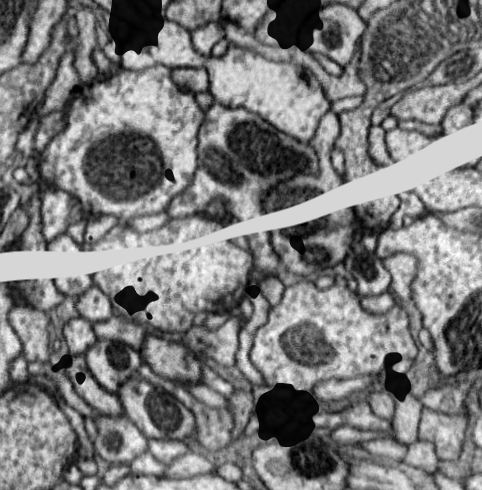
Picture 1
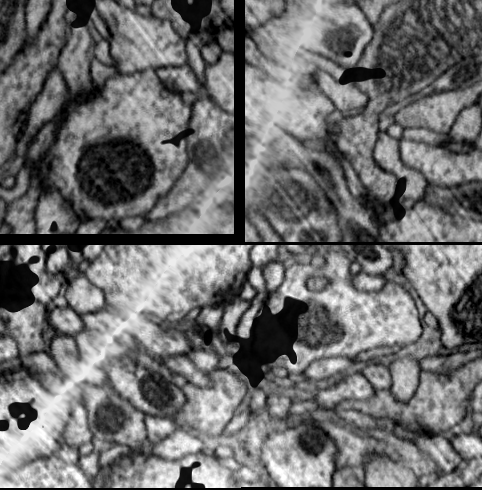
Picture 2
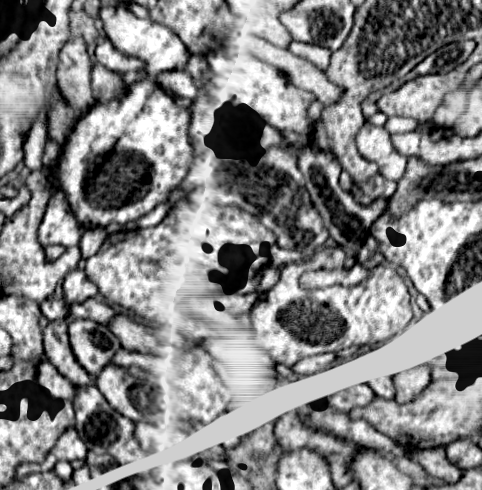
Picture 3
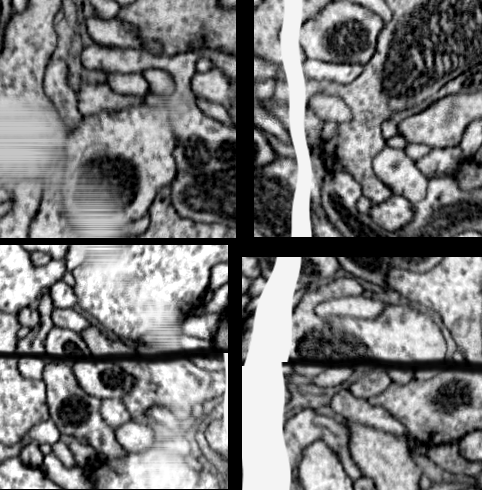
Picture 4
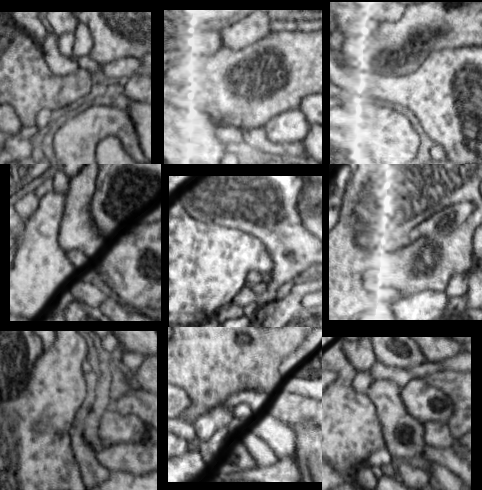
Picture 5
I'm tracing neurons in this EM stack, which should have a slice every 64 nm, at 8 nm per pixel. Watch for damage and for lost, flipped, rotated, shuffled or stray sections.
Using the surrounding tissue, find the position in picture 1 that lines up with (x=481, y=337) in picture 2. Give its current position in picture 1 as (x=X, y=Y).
(x=481, y=359)

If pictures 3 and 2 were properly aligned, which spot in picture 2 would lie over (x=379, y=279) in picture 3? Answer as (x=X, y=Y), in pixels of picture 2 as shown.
(x=387, y=289)

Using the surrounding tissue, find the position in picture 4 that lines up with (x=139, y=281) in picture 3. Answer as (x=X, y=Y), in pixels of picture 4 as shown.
(x=117, y=296)

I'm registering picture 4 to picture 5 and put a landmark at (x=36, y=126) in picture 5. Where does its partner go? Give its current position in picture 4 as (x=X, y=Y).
(x=185, y=420)

